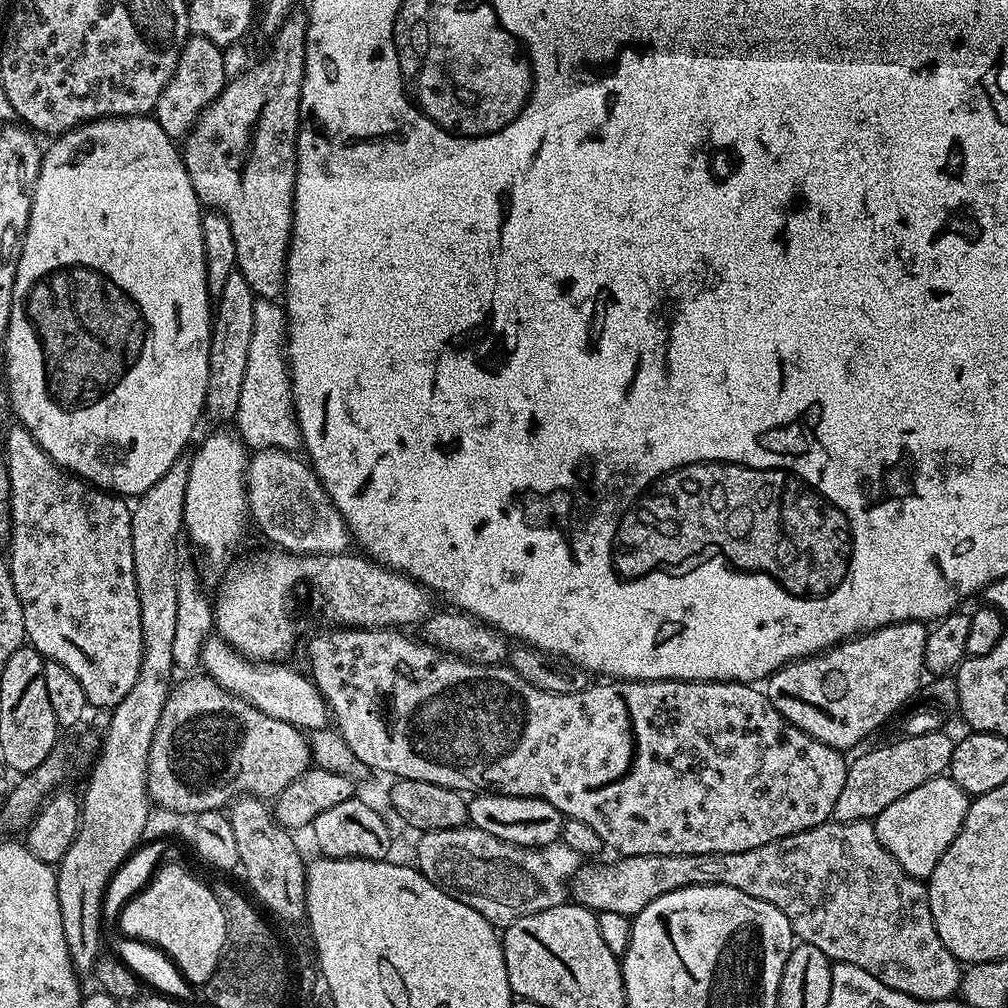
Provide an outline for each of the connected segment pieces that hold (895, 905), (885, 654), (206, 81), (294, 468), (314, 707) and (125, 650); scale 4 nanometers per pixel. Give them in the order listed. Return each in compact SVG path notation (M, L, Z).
M855 820L854 822L842 822L841 824L835 822L819 824L810 830L802 830L798 834L790 834L786 838L778 838L774 842L766 842L766 846L758 846L754 850L742 850L734 854L620 856L616 858L613 864L596 863L600 862L589 863L592 865L582 866L579 871L575 872L570 885L570 896L575 903L580 904L583 908L590 908L597 914L609 912L610 914L626 914L631 918L637 916L642 910L646 910L646 906L650 906L650 902L654 902L654 898L662 898L662 894L670 894L679 888L685 888L686 886L730 886L734 890L742 890L742 894L750 894L750 898L758 898L762 902L770 902L770 906L782 910L782 914L786 914L786 918L790 922L793 937L797 941L810 946L818 946L818 950L822 950L822 954L826 954L829 960L837 964L858 966L862 970L866 970L866 974L874 974L874 978L878 978L878 982L882 982L907 996L913 996L915 1000L951 1000L961 991L962 965L959 960L954 959L950 954L950 950L946 950L942 938L938 938L938 930L934 926L934 918L930 914L930 902L928 901L928 889L925 881L917 880L916 877L906 874L906 870L902 870L900 863L882 846L873 821Z
M907 620L876 628L814 656L805 656L772 673L762 691L798 730L831 748L849 750L880 728L920 691L926 676L924 655L929 625Z
M195 34L189 35L184 43L182 54L178 58L178 66L166 82L162 94L158 94L158 102L154 109L154 118L162 130L173 138L183 138L196 125L196 119L201 112L219 98L226 83L224 76L225 53L210 38L202 38Z
M279 448L257 449L249 457L245 467L249 515L273 547L296 555L343 555L352 544L348 524L315 471L301 460Z
M209 638L204 643L200 664L203 671L218 682L218 686L242 697L270 718L278 718L301 730L329 727L330 709L324 695L303 671L295 672L287 668L287 663L248 660L224 640Z
M13 423L8 437L4 440L4 452L8 455L6 471L9 476L9 494L7 503L12 506L12 552L8 556L8 565L14 578L14 590L18 594L18 602L22 602L22 618L24 619L24 634L27 643L35 648L41 656L51 663L66 666L74 678L82 686L89 705L93 709L115 708L126 694L130 694L130 688L134 682L138 682L138 670L142 666L142 654L144 643L142 642L142 614L140 613L140 594L136 585L136 570L134 568L134 542L132 541L132 509L127 499L121 498L111 492L105 492L97 488L95 484L80 479L78 476L61 468L49 458L48 453L43 452L38 442L30 434L30 430L23 424Z

